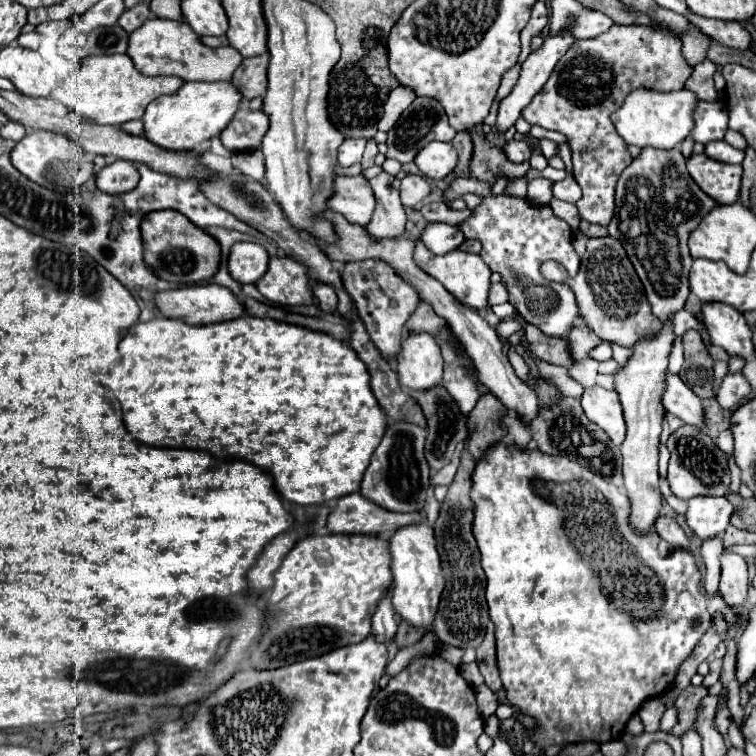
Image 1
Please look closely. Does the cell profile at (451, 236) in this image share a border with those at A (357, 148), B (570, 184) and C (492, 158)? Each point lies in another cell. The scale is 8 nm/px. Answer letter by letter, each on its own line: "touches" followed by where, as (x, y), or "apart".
A: apart
B: apart
C: apart

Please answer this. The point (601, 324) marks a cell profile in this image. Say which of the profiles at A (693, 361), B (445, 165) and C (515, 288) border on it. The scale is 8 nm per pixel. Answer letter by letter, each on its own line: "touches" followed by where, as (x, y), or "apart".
A: apart
B: apart
C: touches (575, 301)

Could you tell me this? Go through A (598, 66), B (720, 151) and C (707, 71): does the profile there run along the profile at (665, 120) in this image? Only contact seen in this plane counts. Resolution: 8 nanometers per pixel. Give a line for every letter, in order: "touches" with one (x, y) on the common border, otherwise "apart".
A: touches (622, 103)
B: apart
C: touches (692, 92)

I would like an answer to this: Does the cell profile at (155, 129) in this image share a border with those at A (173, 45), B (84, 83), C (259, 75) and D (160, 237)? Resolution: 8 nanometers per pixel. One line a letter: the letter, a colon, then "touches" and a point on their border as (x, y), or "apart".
A: touches (207, 81)
B: touches (159, 96)
C: touches (239, 89)
D: apart

